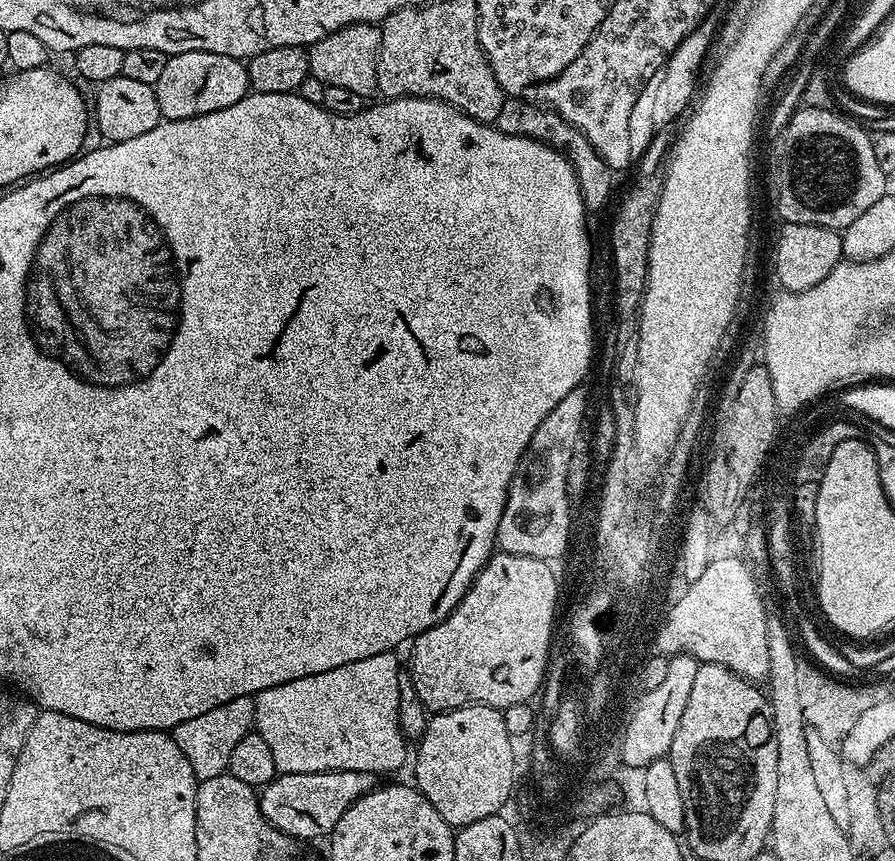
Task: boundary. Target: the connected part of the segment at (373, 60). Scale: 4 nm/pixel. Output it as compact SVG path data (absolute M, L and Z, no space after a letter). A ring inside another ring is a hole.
M356 23L327 33L309 47L309 73L325 86L341 86L363 98L375 95L377 86L377 54L380 52L381 34L377 25Z

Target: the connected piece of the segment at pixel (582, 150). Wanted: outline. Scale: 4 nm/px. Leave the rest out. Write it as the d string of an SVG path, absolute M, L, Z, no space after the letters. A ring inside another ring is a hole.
M505 98L495 127L506 134L530 138L557 148L572 164L574 174L578 178L585 209L589 213L600 212L607 206L608 199L612 196L613 169L609 168L608 163L600 157L598 150L594 150L594 146L590 146L590 138L586 138L586 134L582 134L577 128L570 126L570 122L566 122L566 118L558 115L553 108L546 108L543 104L532 104L529 100Z

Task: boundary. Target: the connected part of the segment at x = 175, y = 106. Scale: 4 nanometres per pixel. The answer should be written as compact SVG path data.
M187 52L169 56L154 87L158 110L164 120L185 120L214 114L214 110L226 110L226 106L234 106L234 102L248 95L248 66L245 61L235 60L226 54Z

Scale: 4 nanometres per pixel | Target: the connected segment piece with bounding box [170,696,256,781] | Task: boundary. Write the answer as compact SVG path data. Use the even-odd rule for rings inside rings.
M250 696L230 698L230 702L222 702L222 706L214 706L214 710L206 710L206 714L197 714L195 718L186 718L178 722L178 726L170 729L172 741L186 754L186 762L190 762L190 770L194 770L197 781L206 778L218 778L225 775L230 762L230 754L248 732L253 731L256 723L256 701Z

